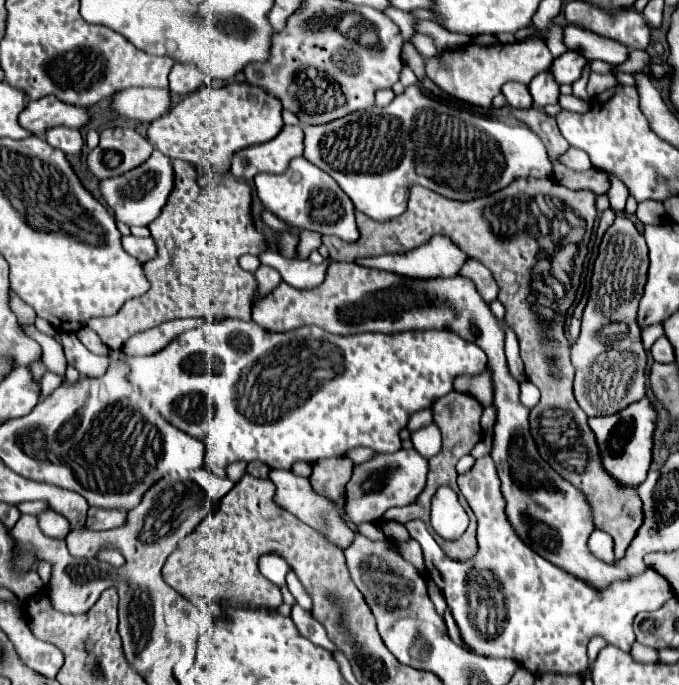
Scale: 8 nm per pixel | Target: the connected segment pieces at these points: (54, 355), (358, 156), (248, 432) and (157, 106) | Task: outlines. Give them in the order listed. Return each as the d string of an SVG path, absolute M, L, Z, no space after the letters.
M30 327L30 329L26 329L24 333L26 333L28 337L32 337L34 341L40 343L42 355L44 355L44 363L46 363L48 371L52 371L54 375L62 377L62 381L66 383L66 367L68 367L68 363L66 363L66 359L64 359L64 351L62 351L60 343L58 343L56 339L48 337L48 335L42 335L36 327Z
M412 85L412 87L406 87L406 91L402 95L398 95L388 107L368 107L368 111L356 111L352 115L346 115L342 119L336 119L332 123L324 123L324 125L304 125L304 157L314 163L316 167L320 167L322 171L326 171L338 185L340 189L352 199L356 211L362 211L366 213L368 217L372 217L374 221L388 221L392 217L398 217L402 215L402 211L406 211L406 201L408 201L408 193L410 193L410 187L414 185L424 185L426 189L432 189L448 199L456 199L456 201L472 201L472 199L478 199L478 197L484 197L484 195L490 195L490 193L496 193L504 187L508 187L514 179L518 177L552 177L554 175L554 169L552 169L552 161L548 159L548 155L544 153L544 145L540 143L540 139L528 131L528 127L524 127L522 123L518 125L506 125L498 119L490 119L490 117L480 117L480 115L474 115L470 111L464 111L464 109L454 109L450 105L444 105L444 103L438 103L430 97L426 97L422 93L422 89L418 85Z
M238 319L206 321L182 333L154 355L122 353L120 359L130 367L128 381L144 397L156 399L158 413L176 429L204 443L206 467L218 477L226 477L226 467L238 461L250 463L258 459L272 469L290 469L296 461L316 463L318 459L346 455L354 447L394 453L400 449L398 433L416 411L448 395L454 377L462 371L474 375L486 367L484 351L448 329L342 337L330 335L320 327L270 333L254 321Z
M122 89L114 93L110 109L126 119L154 121L170 109L168 89Z

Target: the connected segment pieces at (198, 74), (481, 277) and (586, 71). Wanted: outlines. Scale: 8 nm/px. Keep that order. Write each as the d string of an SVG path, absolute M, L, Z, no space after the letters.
M176 63L172 67L172 71L170 71L168 81L170 81L168 87L170 87L172 93L188 95L188 93L200 89L208 81L208 77L202 71L196 71L196 67L188 67L188 65Z
M466 261L462 265L462 269L458 271L458 275L470 279L476 285L476 289L487 304L490 304L497 298L499 289L496 287L496 281L492 279L490 271L482 263L478 263L478 261Z
M588 62L583 69L581 77L572 84L573 95L584 101L585 101L585 88L587 86L586 82L588 82L590 72L591 72L590 62Z

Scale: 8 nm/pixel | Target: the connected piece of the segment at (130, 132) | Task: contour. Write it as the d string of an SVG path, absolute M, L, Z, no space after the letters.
M104 129L100 145L88 153L88 169L98 179L122 175L142 165L154 147L136 129Z

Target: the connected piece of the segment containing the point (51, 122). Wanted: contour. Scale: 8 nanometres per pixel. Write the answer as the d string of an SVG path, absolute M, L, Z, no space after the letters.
M46 95L42 99L28 101L24 111L18 115L18 123L22 129L40 137L46 133L46 129L56 125L68 125L76 129L84 127L88 123L88 109L72 107L58 101L54 95Z

